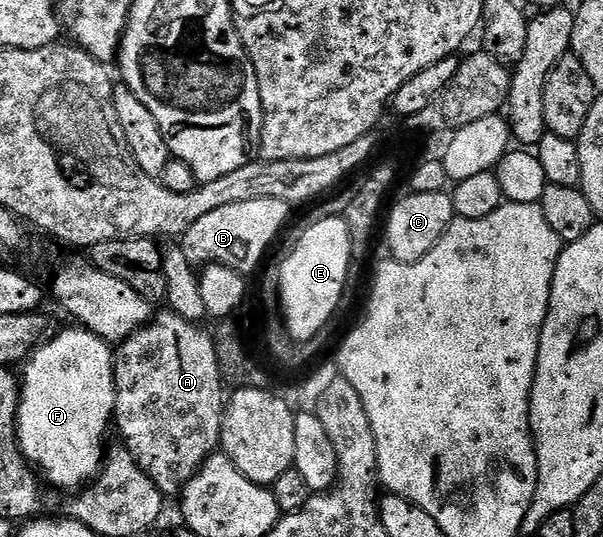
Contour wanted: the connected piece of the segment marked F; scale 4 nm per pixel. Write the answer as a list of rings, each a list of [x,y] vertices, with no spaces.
[[[65,328],[57,337],[46,339],[24,361],[25,377],[19,380],[17,401],[17,445],[21,454],[38,473],[43,474],[57,488],[80,490],[100,473],[105,453],[105,435],[115,420],[117,411],[117,387],[113,377],[115,352],[105,341],[88,328]]]

